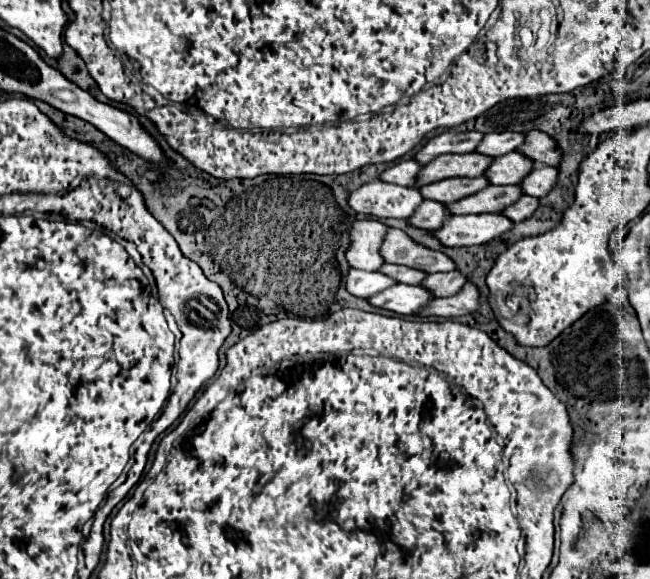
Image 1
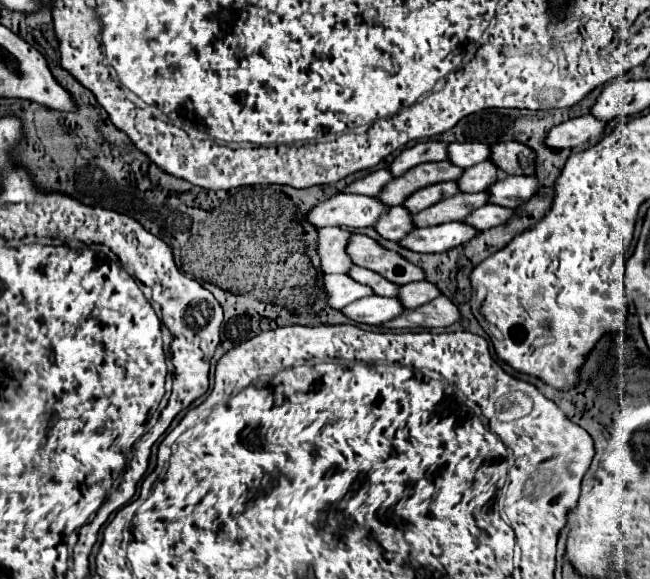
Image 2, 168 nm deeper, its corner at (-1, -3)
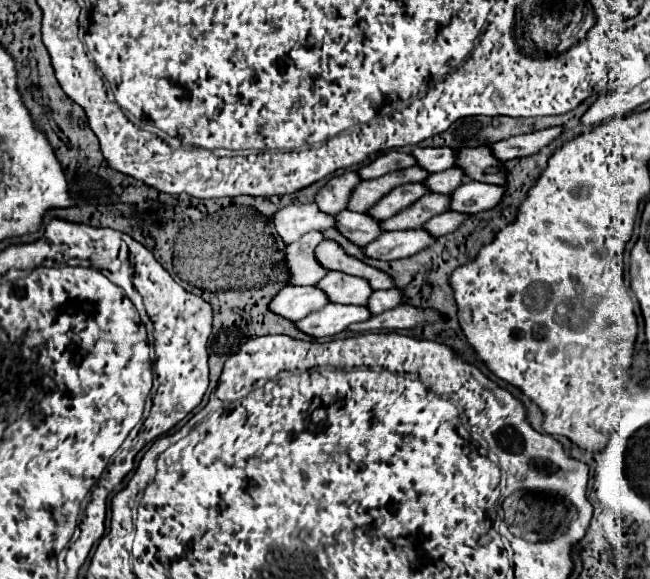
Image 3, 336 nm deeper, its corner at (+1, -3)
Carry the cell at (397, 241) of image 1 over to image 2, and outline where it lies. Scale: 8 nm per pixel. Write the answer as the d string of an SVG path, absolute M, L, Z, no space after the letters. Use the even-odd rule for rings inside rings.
M354 234L348 244L348 254L352 256L354 264L362 268L372 268L374 272L382 274L384 278L396 284L408 284L416 280L424 280L426 274L420 266L408 262L398 252L380 246L370 236Z

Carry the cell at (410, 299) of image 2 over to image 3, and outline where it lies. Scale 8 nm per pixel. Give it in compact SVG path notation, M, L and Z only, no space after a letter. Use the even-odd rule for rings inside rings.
M390 288L390 290L378 290L368 298L366 308L370 310L370 316L382 314L384 310L390 310L394 306L402 304L402 296L398 292L398 288Z

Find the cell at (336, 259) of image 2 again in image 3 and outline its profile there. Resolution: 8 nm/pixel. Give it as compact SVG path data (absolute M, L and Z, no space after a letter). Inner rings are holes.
M308 232L298 242L286 246L282 262L290 274L286 280L288 286L310 286L314 284L314 280L320 280L322 276L328 274L314 260L314 248L316 244L320 244L322 238L324 236L320 232Z

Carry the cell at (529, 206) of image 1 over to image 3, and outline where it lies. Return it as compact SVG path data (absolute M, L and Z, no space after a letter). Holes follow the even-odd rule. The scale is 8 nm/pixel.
M448 210L448 212L442 212L442 214L434 216L432 220L428 220L422 228L430 236L438 238L438 236L444 236L448 232L454 232L454 228L458 228L458 224L462 224L466 218L468 218L468 214L460 214L460 212L450 212Z

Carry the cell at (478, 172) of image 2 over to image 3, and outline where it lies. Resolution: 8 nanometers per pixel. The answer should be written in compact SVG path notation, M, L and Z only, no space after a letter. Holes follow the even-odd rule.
M448 168L444 172L430 174L422 184L426 186L428 192L450 194L450 192L454 192L454 188L458 188L460 182L464 182L464 180L462 180L462 174L458 172L458 168Z

